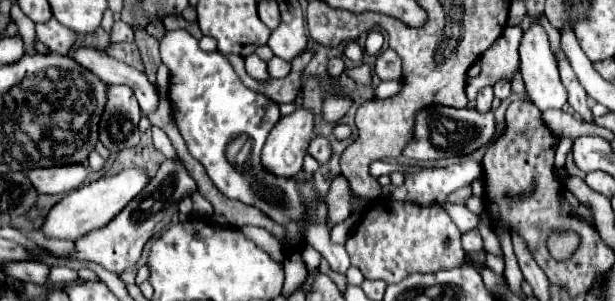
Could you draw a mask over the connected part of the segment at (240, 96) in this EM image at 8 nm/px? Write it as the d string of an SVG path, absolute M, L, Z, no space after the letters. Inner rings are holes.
M165 30L165 36L161 38L161 60L169 68L169 76L171 76L169 78L169 100L171 100L173 120L181 136L185 138L191 156L203 164L213 184L227 198L259 208L265 216L269 216L273 222L281 226L287 226L287 222L295 222L303 218L303 210L307 210L307 206L311 206L315 198L321 198L317 190L313 188L313 184L299 182L293 178L277 178L271 172L267 172L261 164L261 148L269 132L281 118L279 104L243 86L233 66L221 52L203 52L199 48L199 40L193 38L185 30Z

